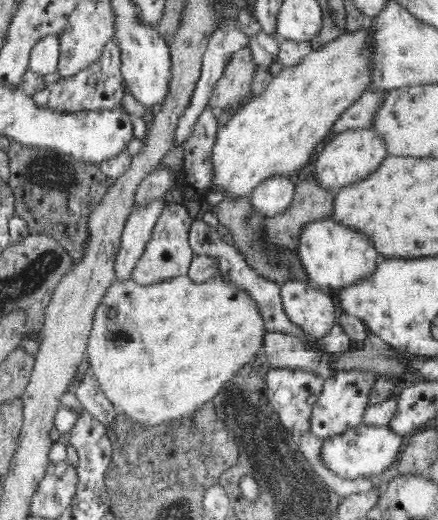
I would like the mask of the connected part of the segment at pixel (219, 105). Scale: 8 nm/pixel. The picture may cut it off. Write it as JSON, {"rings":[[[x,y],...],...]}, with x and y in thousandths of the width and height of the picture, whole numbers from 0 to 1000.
{"rings":[[[568,90],[534,102],[505,152],[491,162],[475,202],[495,217],[537,217],[550,208],[553,190],[571,181],[580,137]]]}

